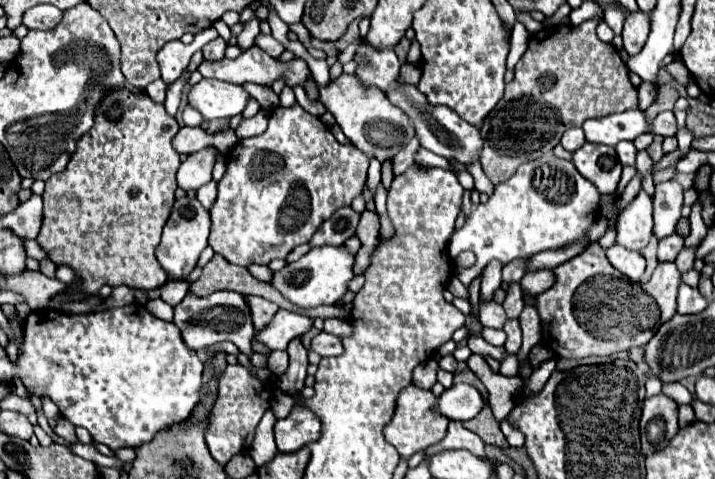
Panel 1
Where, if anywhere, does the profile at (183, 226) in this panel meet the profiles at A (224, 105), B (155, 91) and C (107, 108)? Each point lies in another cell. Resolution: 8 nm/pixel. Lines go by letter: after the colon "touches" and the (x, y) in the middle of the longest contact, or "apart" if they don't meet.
A: apart
B: apart
C: touches (161, 238)

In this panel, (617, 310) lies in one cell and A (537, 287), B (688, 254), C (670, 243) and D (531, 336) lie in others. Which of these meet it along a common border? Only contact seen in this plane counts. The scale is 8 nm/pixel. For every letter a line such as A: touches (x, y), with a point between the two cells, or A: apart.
A: touches (552, 285)
B: touches (677, 268)
C: touches (666, 261)
D: touches (540, 323)

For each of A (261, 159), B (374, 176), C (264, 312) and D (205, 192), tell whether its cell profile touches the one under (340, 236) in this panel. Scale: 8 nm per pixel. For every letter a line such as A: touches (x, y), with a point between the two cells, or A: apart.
A: touches (326, 219)
B: apart
C: apart
D: apart

